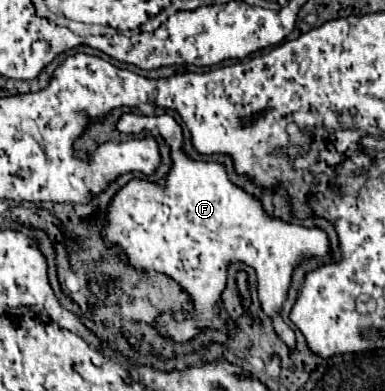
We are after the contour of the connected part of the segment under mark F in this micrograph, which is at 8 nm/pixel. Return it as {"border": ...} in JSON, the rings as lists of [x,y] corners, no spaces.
{"border":[[[123,113],[119,117],[115,129],[119,133],[127,133],[127,135],[141,133],[141,131],[157,131],[171,149],[171,167],[159,183],[153,183],[147,179],[131,179],[125,187],[121,187],[115,193],[115,197],[105,207],[97,209],[97,217],[95,217],[95,213],[91,217],[87,217],[87,221],[101,225],[101,237],[107,247],[121,247],[121,257],[125,261],[129,261],[129,265],[133,265],[137,271],[165,273],[169,279],[173,279],[181,287],[183,293],[187,293],[191,297],[191,305],[193,305],[191,315],[177,317],[175,313],[165,311],[165,313],[159,313],[151,321],[151,325],[157,329],[157,333],[161,337],[173,339],[175,343],[187,343],[195,335],[199,335],[199,331],[203,331],[203,329],[229,329],[229,327],[233,327],[233,319],[227,315],[221,315],[217,311],[217,307],[221,305],[221,293],[227,287],[229,265],[243,263],[247,267],[253,267],[257,273],[257,297],[259,297],[263,313],[271,319],[277,337],[289,347],[289,351],[295,351],[295,345],[297,345],[295,333],[281,319],[279,311],[281,311],[283,301],[287,299],[293,269],[301,261],[311,259],[311,257],[331,257],[327,233],[319,227],[301,227],[301,225],[285,223],[279,217],[273,219],[263,209],[263,205],[257,197],[249,195],[247,191],[239,189],[237,185],[233,185],[229,181],[223,163],[189,159],[183,153],[181,125],[167,113],[165,115],[151,115],[151,117],[137,115],[137,113]]]}

